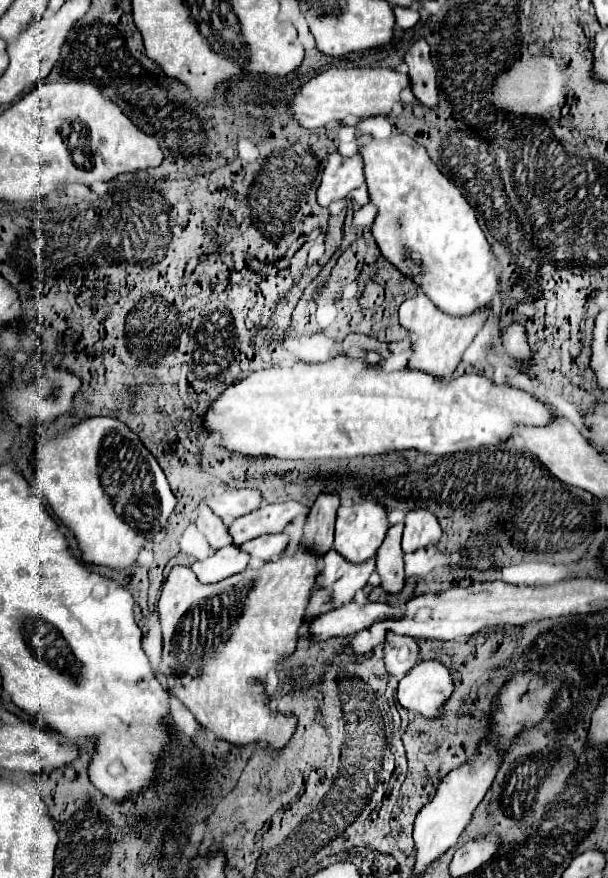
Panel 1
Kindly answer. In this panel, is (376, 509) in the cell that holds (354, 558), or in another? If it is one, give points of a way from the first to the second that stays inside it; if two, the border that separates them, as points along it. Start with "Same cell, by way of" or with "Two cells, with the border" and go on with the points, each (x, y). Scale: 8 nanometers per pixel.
Same cell, by way of (350, 549), (364, 534)

